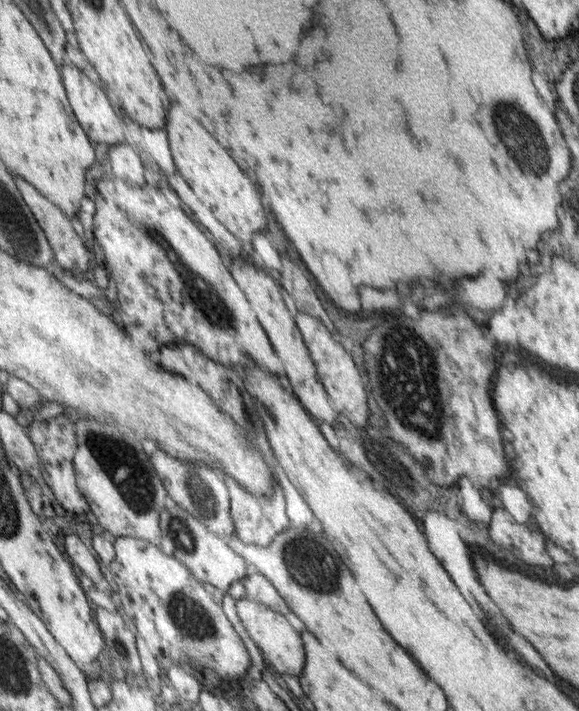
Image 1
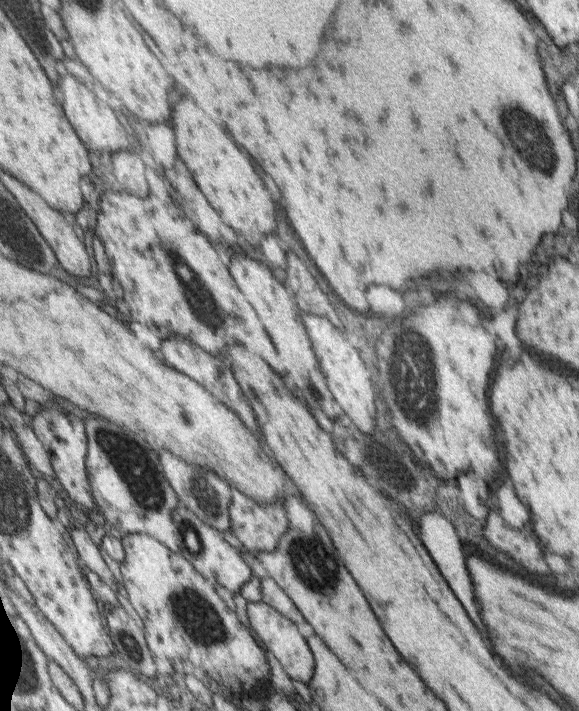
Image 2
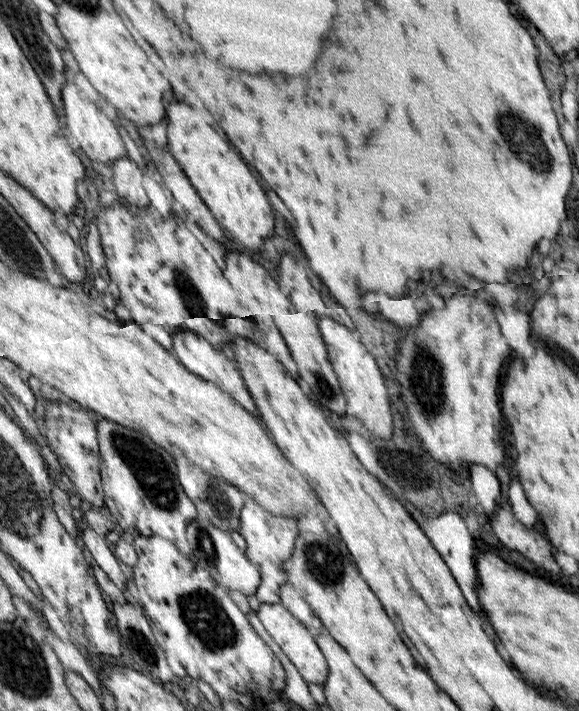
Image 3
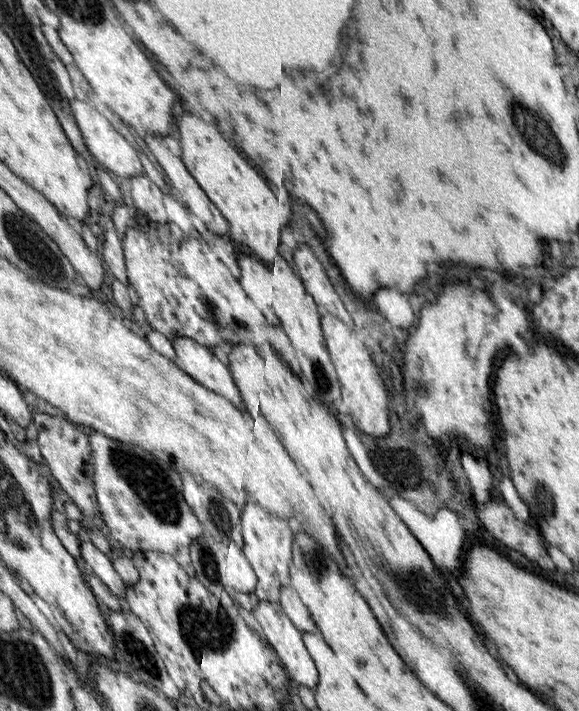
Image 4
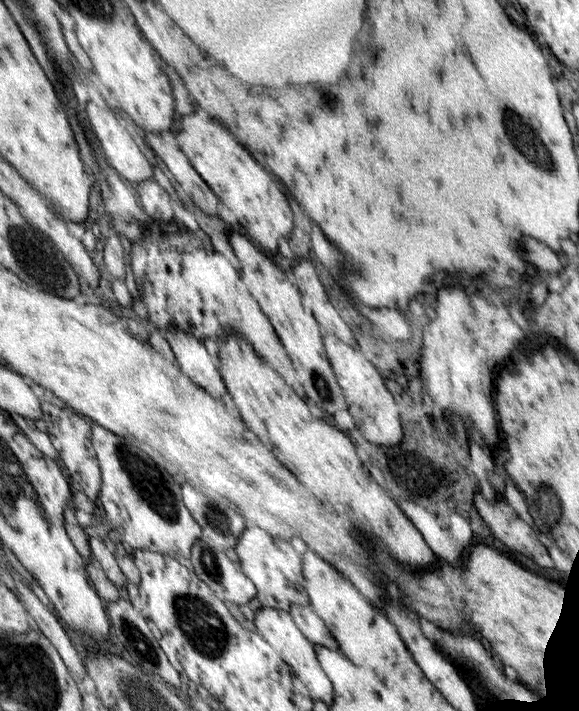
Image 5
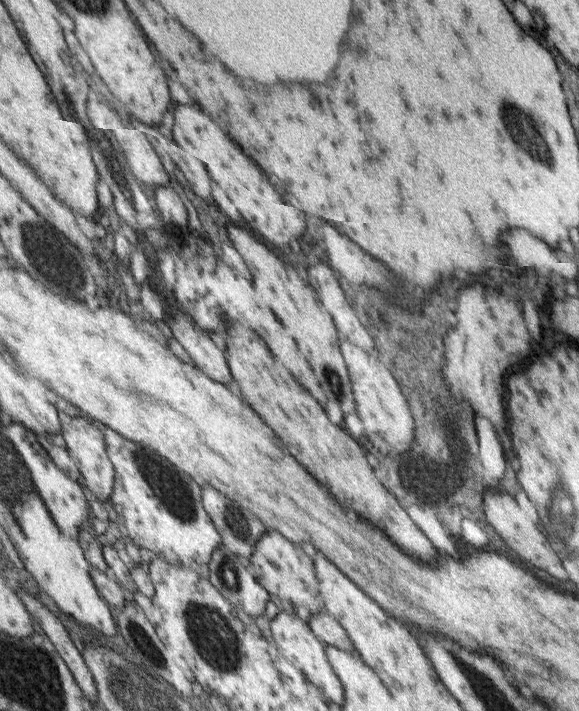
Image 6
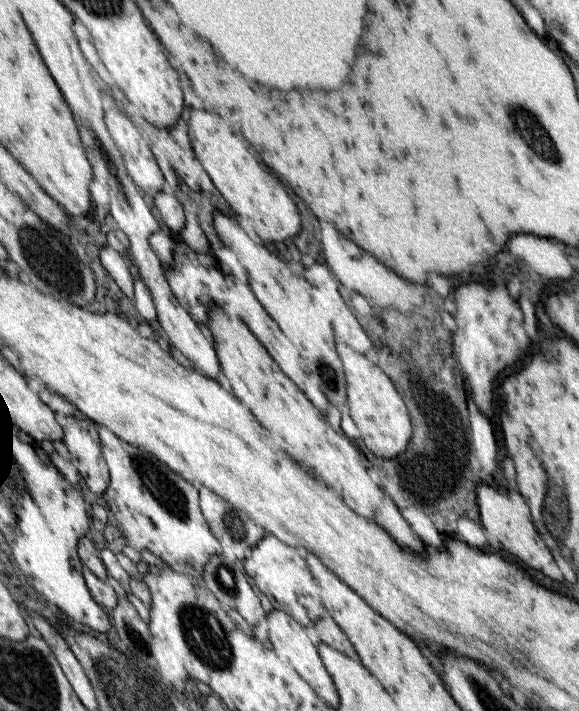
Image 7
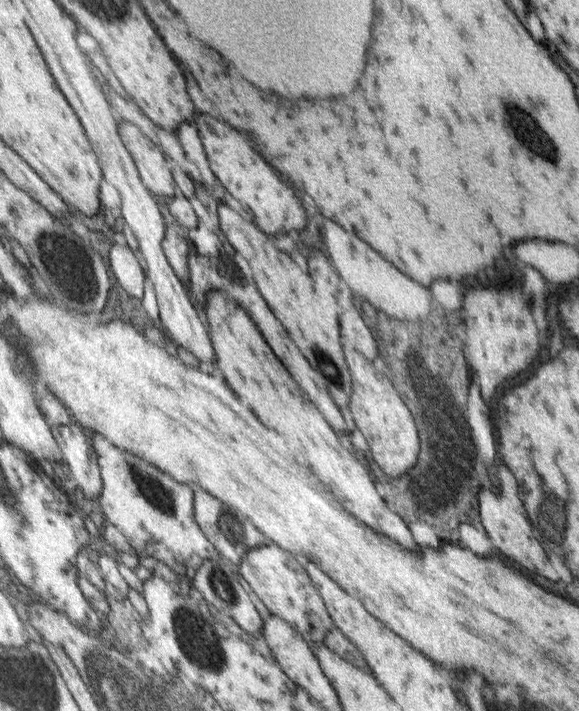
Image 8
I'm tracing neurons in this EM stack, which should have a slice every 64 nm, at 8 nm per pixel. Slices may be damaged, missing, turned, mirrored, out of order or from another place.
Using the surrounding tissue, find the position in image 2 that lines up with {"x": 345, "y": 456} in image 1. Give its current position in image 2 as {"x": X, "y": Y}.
{"x": 342, "y": 452}

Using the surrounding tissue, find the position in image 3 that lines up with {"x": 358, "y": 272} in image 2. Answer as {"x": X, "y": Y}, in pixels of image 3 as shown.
{"x": 350, "y": 273}

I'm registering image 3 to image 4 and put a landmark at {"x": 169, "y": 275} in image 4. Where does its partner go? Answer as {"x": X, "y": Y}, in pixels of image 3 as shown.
{"x": 154, "y": 267}

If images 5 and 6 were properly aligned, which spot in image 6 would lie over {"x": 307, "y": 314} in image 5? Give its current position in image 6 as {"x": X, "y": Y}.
{"x": 319, "y": 313}

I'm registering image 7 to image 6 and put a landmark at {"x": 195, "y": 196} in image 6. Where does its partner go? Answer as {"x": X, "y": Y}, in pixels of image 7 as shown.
{"x": 186, "y": 194}

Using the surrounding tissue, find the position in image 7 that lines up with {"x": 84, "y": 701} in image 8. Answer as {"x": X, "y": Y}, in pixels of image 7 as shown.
{"x": 90, "y": 700}

